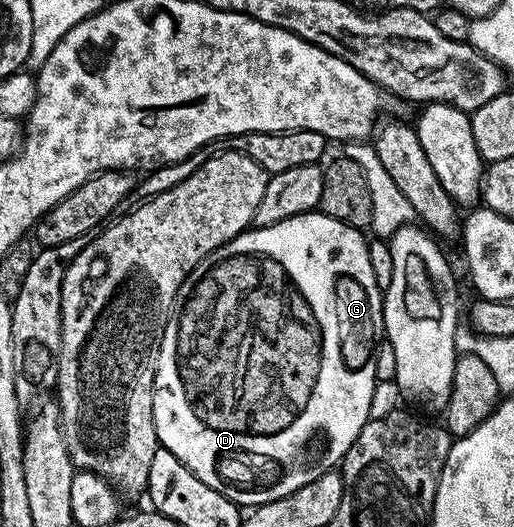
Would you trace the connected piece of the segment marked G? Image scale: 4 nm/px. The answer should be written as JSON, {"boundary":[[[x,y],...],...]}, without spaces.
{"boundary":[[[341,268],[339,274],[329,279],[331,302],[335,302],[335,322],[339,333],[339,360],[343,366],[363,366],[363,372],[376,382],[376,366],[373,363],[375,347],[382,341],[383,298],[375,274],[369,280],[357,280],[356,274],[348,274]]]}

